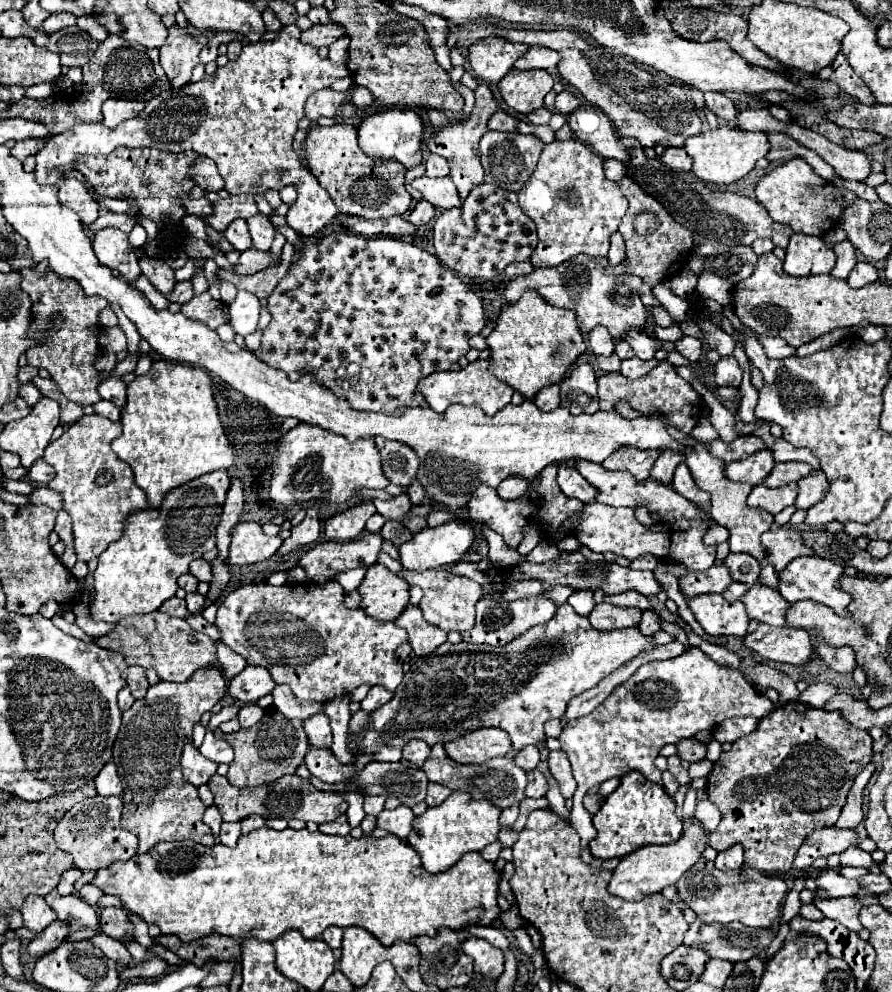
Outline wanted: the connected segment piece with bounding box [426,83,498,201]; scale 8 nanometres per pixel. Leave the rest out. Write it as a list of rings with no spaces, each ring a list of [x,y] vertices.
[[[480,83],[476,87],[474,95],[476,95],[476,105],[474,105],[472,113],[464,121],[458,121],[454,125],[446,125],[446,127],[434,131],[430,135],[430,139],[426,139],[426,147],[428,147],[430,153],[436,153],[436,155],[448,159],[448,163],[450,163],[450,179],[454,181],[454,185],[456,185],[462,201],[468,197],[468,193],[476,185],[484,183],[484,169],[480,165],[478,141],[488,131],[488,119],[498,111],[498,103],[496,103],[496,99],[492,95],[492,89],[488,89],[486,83]]]

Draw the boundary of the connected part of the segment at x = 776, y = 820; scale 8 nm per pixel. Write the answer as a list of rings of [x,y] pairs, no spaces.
[[[800,701],[786,703],[762,717],[756,731],[732,743],[732,749],[722,753],[708,775],[708,799],[720,809],[722,821],[708,835],[710,847],[724,851],[734,843],[744,847],[744,865],[762,873],[784,873],[792,867],[796,849],[804,843],[808,833],[822,827],[832,827],[844,807],[846,793],[860,769],[872,761],[872,737],[848,725],[836,711],[814,709]]]

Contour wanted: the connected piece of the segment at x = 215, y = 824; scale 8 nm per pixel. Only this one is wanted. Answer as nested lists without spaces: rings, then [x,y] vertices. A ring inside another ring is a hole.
[[[212,805],[212,807],[208,807],[208,809],[206,809],[206,813],[204,813],[204,823],[212,829],[212,833],[214,833],[214,835],[218,835],[218,833],[220,833],[222,815],[220,815],[220,811],[216,809],[216,805]]]

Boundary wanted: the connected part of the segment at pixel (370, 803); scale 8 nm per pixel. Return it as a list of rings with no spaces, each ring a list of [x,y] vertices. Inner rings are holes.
[[[368,795],[364,797],[364,811],[368,815],[378,815],[384,809],[384,801],[386,801],[384,795]]]

